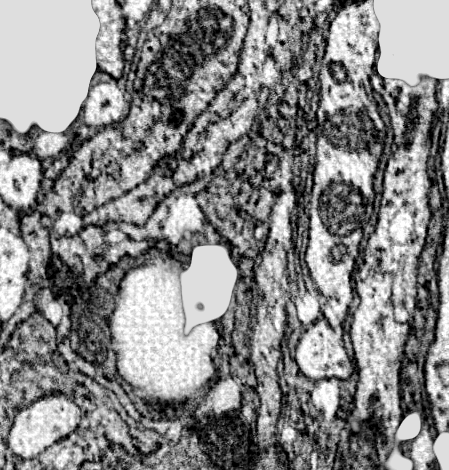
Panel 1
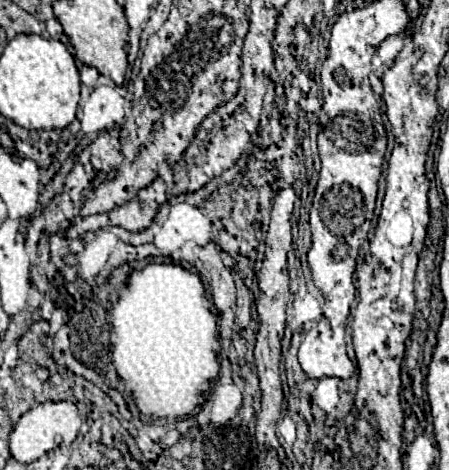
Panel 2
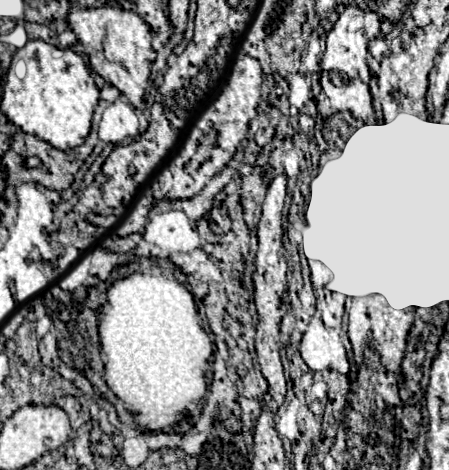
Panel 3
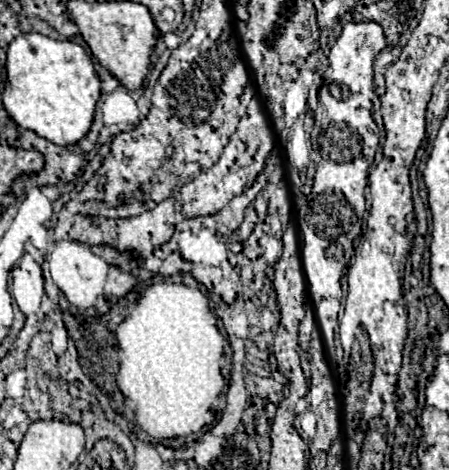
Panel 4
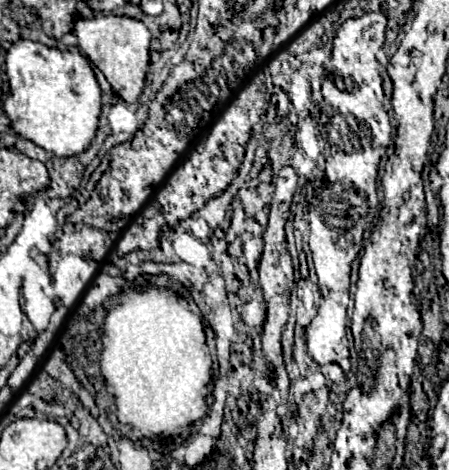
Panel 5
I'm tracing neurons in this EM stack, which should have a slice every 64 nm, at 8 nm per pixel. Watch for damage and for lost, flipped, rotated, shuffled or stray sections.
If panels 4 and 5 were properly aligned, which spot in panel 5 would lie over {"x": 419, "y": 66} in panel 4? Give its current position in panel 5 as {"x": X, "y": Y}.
{"x": 420, "y": 58}

